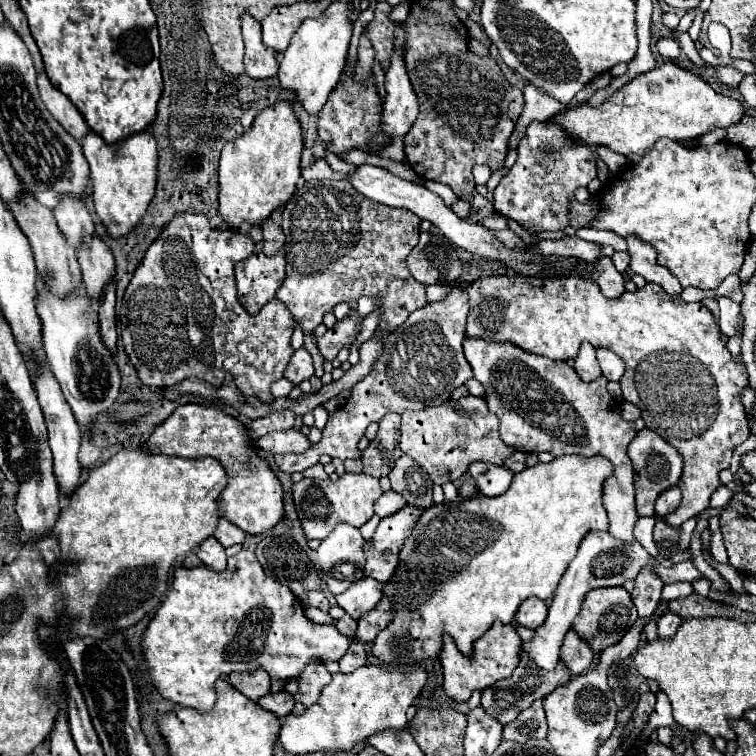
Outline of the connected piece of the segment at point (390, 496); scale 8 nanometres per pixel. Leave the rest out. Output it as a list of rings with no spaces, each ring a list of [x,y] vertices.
[[[387,491],[383,493],[377,501],[375,501],[375,513],[379,517],[389,517],[393,513],[397,513],[399,509],[403,509],[407,505],[407,501],[401,497],[401,493],[395,491]]]

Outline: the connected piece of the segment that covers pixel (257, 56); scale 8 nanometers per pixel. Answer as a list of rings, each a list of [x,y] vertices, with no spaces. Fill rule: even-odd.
[[[251,15],[241,17],[245,39],[245,73],[251,79],[269,79],[277,75],[277,53],[263,45],[261,23]]]

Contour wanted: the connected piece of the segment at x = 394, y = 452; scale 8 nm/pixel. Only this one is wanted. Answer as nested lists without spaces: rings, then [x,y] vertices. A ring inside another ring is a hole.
[[[389,413],[383,417],[379,423],[379,431],[375,439],[369,443],[369,447],[363,451],[363,473],[373,475],[373,477],[383,477],[387,475],[395,461],[403,455],[399,449],[399,423],[401,415]]]

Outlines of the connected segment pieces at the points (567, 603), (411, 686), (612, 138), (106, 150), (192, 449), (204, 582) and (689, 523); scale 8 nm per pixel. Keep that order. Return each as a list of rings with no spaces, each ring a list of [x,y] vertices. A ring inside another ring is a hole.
[[[591,531],[589,535],[585,535],[585,539],[579,545],[577,557],[571,561],[569,569],[565,571],[561,583],[555,589],[555,597],[549,607],[549,615],[545,623],[535,629],[535,637],[531,641],[523,643],[523,651],[537,663],[537,667],[545,671],[555,669],[559,663],[561,641],[565,633],[571,629],[571,623],[581,609],[585,593],[589,593],[591,589],[599,589],[599,587],[619,587],[627,579],[635,579],[641,573],[641,569],[649,565],[649,561],[651,561],[651,555],[643,549],[639,541],[631,541],[631,543],[617,541],[615,537],[603,531]]]
[[[363,665],[349,675],[335,673],[315,705],[311,705],[301,717],[285,717],[279,741],[287,753],[307,755],[317,751],[351,751],[357,743],[375,733],[387,729],[401,731],[407,727],[407,709],[421,693],[425,679],[427,671],[421,667],[399,671],[395,667]]]
[[[663,63],[639,77],[635,77],[631,83],[623,85],[619,91],[615,91],[605,103],[591,107],[587,101],[583,105],[573,105],[565,109],[563,113],[557,113],[549,121],[557,127],[561,127],[573,141],[583,145],[603,145],[609,147],[615,153],[629,155],[629,153],[647,153],[655,141],[667,137],[673,141],[679,139],[695,139],[701,137],[717,127],[727,129],[729,125],[735,125],[743,117],[743,107],[737,99],[729,99],[725,95],[715,93],[701,77],[677,67],[675,63]]]
[[[145,129],[141,133],[129,135],[119,143],[107,143],[95,131],[89,131],[81,139],[83,155],[91,169],[91,183],[93,183],[93,201],[97,215],[101,217],[103,225],[107,227],[111,237],[127,235],[137,221],[145,215],[147,205],[155,193],[155,175],[157,175],[157,145],[153,135]]]
[[[203,405],[177,407],[173,415],[153,431],[147,441],[147,449],[149,453],[179,455],[185,459],[217,459],[227,473],[227,485],[217,501],[219,513],[245,533],[265,533],[283,519],[283,489],[279,479],[275,477],[271,467],[255,455],[253,443],[245,435],[245,427],[231,415],[225,415],[221,409]]]
[[[243,549],[229,557],[227,569],[221,573],[199,565],[193,569],[175,569],[173,577],[165,601],[149,621],[141,639],[141,653],[147,661],[151,683],[161,697],[171,703],[207,713],[215,705],[217,697],[213,683],[221,675],[233,671],[255,671],[261,667],[269,673],[271,681],[297,679],[309,661],[339,661],[349,649],[349,639],[339,633],[335,625],[317,625],[305,617],[301,601],[293,597],[289,587],[271,579],[263,571],[253,551]]]
[[[691,518],[687,520],[685,523],[683,523],[683,525],[681,526],[679,548],[682,548],[682,551],[689,547],[691,536],[696,527],[696,524],[697,520],[695,518]]]

